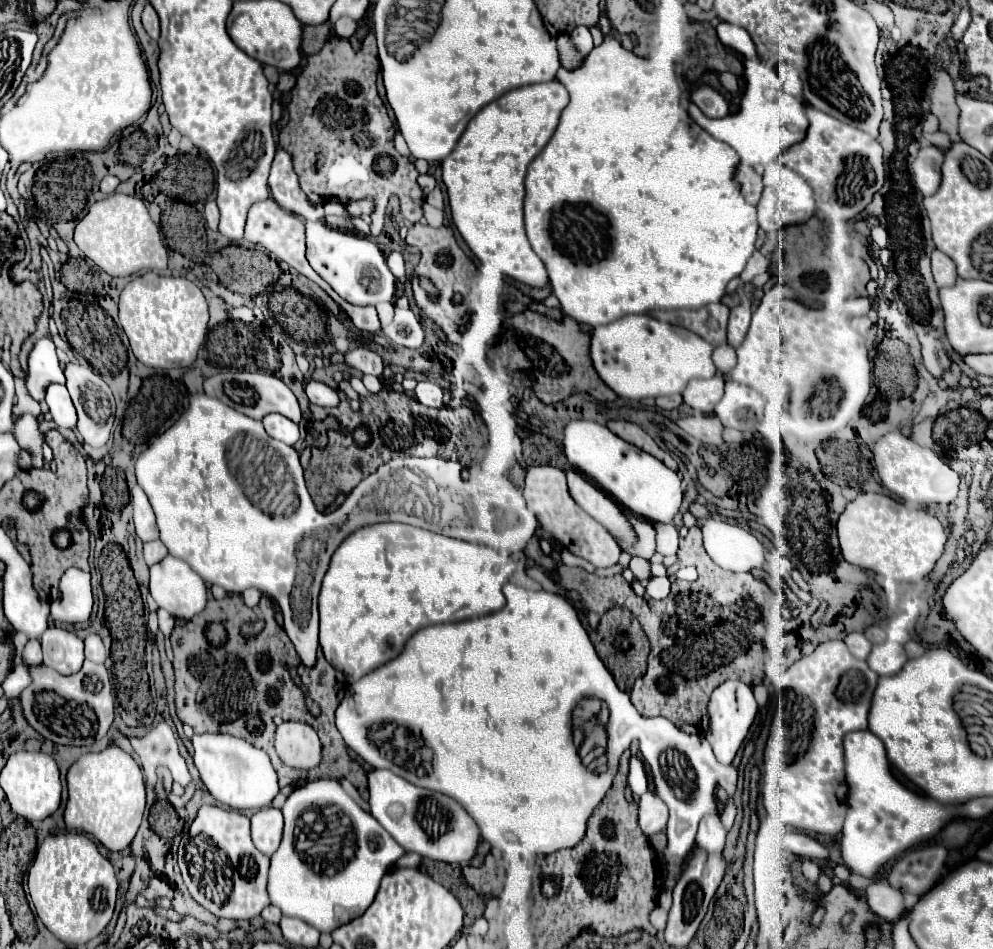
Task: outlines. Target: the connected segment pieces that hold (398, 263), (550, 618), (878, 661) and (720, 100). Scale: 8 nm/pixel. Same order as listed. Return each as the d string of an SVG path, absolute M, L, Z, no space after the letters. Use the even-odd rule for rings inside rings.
M400 253L388 255L388 267L396 277L404 277L404 259Z
M512 583L504 585L504 595L506 607L496 613L458 623L430 625L424 627L424 631L414 633L398 659L378 667L378 671L368 673L350 687L350 698L343 698L336 709L335 723L346 745L374 769L390 769L418 787L442 791L444 795L458 799L458 803L474 815L482 839L502 855L510 857L510 851L518 851L524 855L546 857L564 849L574 849L586 837L588 819L610 789L622 753L630 749L634 739L638 739L644 717L636 711L628 693L618 689L614 677L598 659L576 609L566 599L544 589L528 591ZM584 697L602 699L610 711L606 773L586 771L572 743L572 711L576 701ZM382 719L394 719L394 723L414 727L414 731L418 731L416 737L420 741L426 739L430 749L420 743L414 745L410 739L392 739L386 735L384 727L370 727L370 723L382 723ZM366 727L370 727L370 741L378 745L386 759L366 743ZM388 759L396 763L414 761L414 767L424 769L430 765L430 771L426 775L408 773L406 767L394 767Z
M886 641L886 643L880 643L880 645L872 647L868 665L878 675L894 675L904 667L906 661L908 661L908 657L906 657L904 647L900 643Z
M704 83L692 91L692 101L702 109L708 117L726 117L728 115L728 101L726 97L716 91L712 85Z

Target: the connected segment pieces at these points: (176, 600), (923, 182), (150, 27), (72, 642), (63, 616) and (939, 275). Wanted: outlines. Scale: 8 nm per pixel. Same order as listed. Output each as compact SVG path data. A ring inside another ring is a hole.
M168 555L166 559L162 559L162 563L156 563L154 567L150 567L150 593L162 609L166 609L172 617L178 617L184 621L190 621L194 615L202 613L208 603L208 587L204 585L202 577L196 575L186 561L174 555Z
M936 145L920 147L920 153L918 153L916 161L912 163L912 171L914 171L916 189L924 197L930 197L930 195L934 195L938 191L942 163L944 163L942 149L938 149Z
M146 5L146 7L144 7L142 25L144 25L146 33L148 33L154 41L158 41L158 37L160 37L160 17L158 17L158 13L156 13L156 9L154 9L152 5Z
M48 627L46 635L42 635L42 651L44 651L44 665L56 669L62 675L74 675L82 669L84 663L84 643L78 635Z
M68 569L60 579L60 597L52 603L54 623L88 623L94 597L90 587L90 571Z
M942 251L932 253L932 273L934 273L934 281L938 287L950 287L950 285L954 285L956 277L958 277L954 261Z

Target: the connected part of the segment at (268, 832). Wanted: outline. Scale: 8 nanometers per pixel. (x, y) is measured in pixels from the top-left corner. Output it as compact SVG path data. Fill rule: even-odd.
M274 807L260 809L252 815L252 841L258 851L262 851L266 857L272 857L282 841L282 827L284 817L282 811Z

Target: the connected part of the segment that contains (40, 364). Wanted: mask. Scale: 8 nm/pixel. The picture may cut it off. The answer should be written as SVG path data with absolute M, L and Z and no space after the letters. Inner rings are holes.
M40 339L28 357L26 387L36 401L42 401L50 383L64 383L64 371L60 369L56 347L50 339Z

